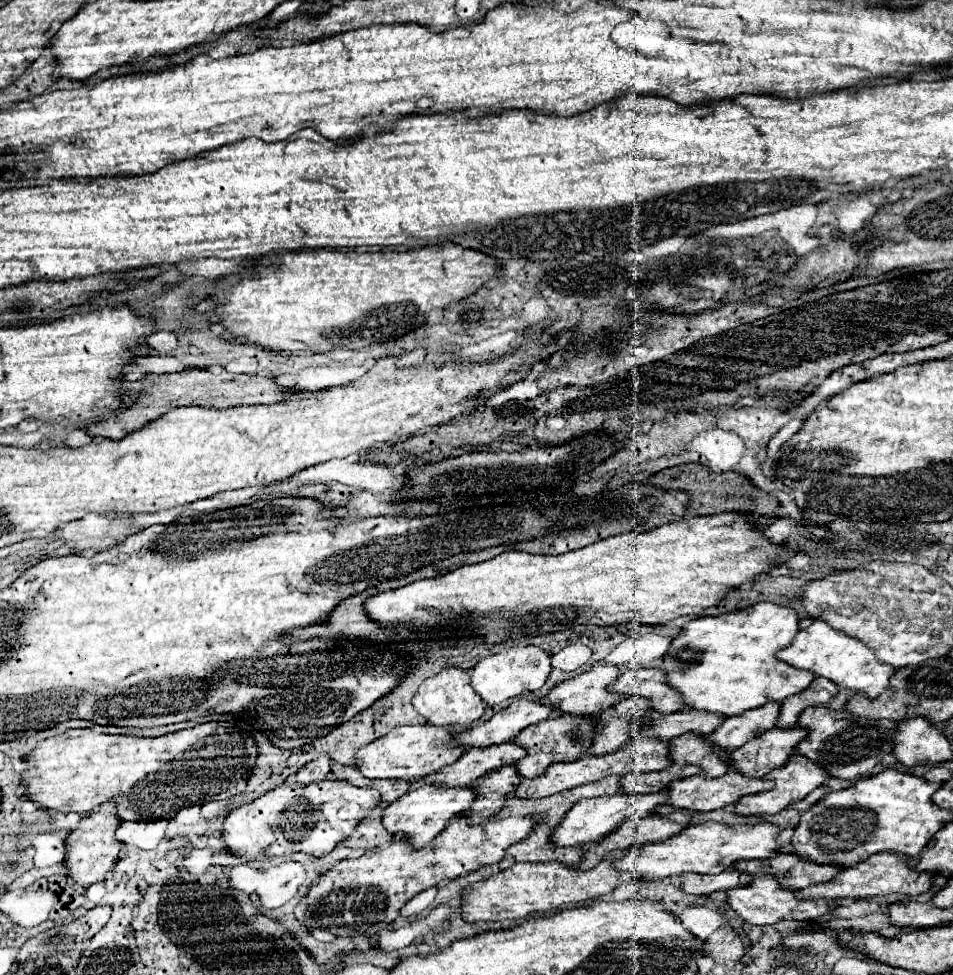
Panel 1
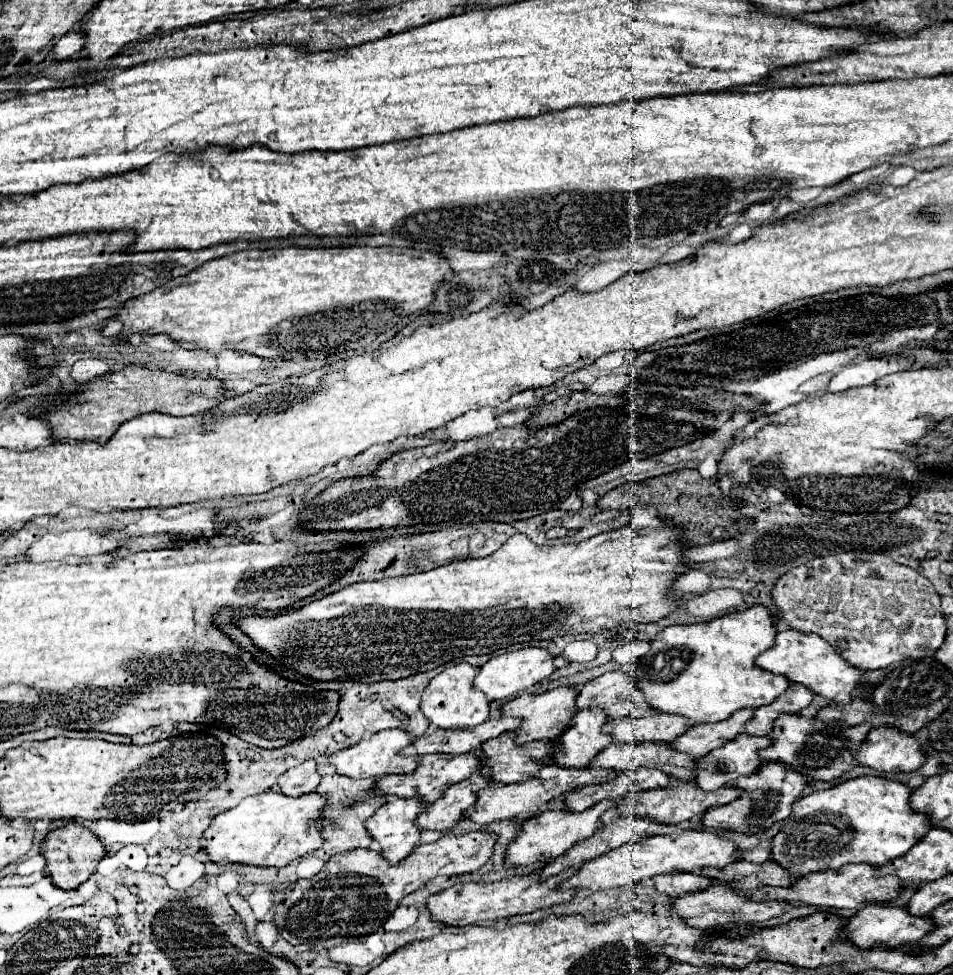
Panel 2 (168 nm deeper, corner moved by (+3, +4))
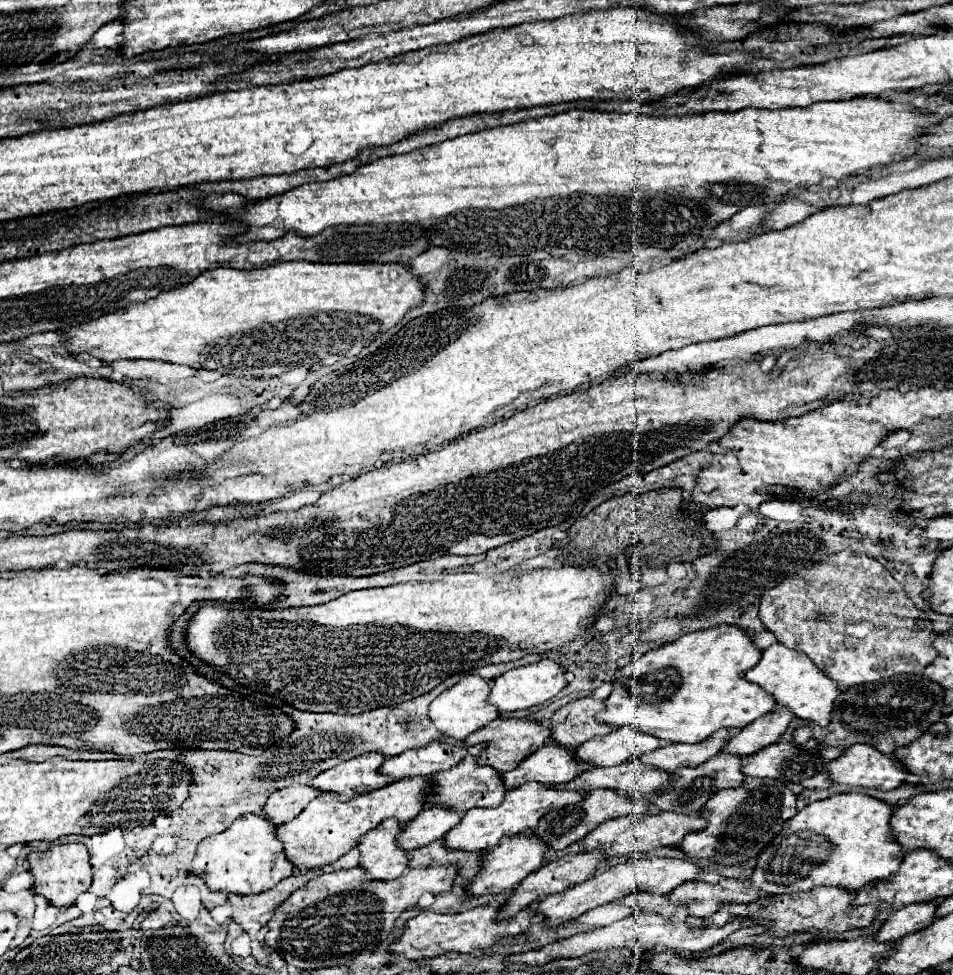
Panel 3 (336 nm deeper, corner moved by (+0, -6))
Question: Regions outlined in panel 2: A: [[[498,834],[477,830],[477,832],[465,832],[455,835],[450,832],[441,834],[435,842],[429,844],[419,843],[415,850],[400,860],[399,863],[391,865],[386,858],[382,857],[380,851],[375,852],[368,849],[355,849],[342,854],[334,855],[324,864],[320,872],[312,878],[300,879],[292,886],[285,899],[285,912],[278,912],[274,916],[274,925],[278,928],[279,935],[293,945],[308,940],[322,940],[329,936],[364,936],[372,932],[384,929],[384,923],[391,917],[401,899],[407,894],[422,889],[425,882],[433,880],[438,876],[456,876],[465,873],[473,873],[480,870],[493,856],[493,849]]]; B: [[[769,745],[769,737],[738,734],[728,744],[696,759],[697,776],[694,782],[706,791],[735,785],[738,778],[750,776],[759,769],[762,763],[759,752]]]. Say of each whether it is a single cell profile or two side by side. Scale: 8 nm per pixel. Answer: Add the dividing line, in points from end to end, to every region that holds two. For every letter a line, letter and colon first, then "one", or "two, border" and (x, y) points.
A: one
B: one

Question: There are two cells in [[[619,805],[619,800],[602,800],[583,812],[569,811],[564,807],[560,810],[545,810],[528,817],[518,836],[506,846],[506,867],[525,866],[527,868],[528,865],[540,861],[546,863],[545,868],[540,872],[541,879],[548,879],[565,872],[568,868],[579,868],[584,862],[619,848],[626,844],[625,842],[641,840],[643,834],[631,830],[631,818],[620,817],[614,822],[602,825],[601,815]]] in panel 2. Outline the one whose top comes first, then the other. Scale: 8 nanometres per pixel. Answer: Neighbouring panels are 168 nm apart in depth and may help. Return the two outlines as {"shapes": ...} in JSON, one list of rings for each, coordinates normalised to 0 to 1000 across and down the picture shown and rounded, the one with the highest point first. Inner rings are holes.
{"shapes":[[[[632,821],[632,823],[615,829],[612,833],[597,832],[592,828],[588,831],[572,831],[554,838],[544,857],[539,858],[539,862],[531,868],[531,889],[551,888],[553,890],[556,886],[566,883],[575,885],[578,881],[589,878],[597,873],[597,870],[602,870],[611,862],[617,862],[619,857],[622,857],[622,854],[626,853],[632,846],[631,836],[650,826],[650,821]]],[[[647,839],[644,843],[630,846],[626,853],[622,854],[617,862],[611,862],[602,870],[597,870],[597,873],[573,885],[572,890],[567,894],[568,902],[584,898],[599,889],[608,890],[613,884],[650,870],[657,866],[656,864],[668,864],[673,859],[675,855],[662,851],[662,839]]]]}

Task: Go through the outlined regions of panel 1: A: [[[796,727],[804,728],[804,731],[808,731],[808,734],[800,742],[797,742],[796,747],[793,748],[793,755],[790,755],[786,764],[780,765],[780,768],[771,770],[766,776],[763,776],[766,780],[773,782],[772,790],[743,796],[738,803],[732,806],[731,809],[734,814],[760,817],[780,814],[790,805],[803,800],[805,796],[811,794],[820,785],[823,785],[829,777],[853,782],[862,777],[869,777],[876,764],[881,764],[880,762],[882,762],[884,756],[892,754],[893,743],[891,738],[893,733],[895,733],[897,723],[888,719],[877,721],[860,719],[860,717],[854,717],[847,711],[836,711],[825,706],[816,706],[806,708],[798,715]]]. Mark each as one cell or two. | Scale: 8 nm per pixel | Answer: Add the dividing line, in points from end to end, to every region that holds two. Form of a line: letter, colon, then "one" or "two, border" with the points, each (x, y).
A: two, border (793, 755), (803, 755), (823, 769), (829, 776)

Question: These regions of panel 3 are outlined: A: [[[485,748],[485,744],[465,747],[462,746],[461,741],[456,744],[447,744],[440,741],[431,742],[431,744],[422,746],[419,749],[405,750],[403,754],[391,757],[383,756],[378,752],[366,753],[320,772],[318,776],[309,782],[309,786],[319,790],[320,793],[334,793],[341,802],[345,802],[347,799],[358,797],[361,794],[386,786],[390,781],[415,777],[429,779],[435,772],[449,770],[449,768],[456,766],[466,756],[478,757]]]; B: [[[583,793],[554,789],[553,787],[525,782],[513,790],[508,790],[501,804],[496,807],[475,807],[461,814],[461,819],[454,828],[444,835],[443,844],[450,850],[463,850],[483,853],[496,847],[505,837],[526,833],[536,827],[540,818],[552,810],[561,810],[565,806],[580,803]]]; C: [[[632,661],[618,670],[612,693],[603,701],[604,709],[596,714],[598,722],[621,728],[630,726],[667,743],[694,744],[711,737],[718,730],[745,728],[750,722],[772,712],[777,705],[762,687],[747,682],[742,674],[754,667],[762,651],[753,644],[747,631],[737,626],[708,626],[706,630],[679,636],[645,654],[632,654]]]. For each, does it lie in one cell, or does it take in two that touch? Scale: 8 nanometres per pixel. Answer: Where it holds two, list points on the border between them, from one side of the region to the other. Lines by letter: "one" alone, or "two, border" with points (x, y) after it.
A: two, border (387, 757), (379, 766), (379, 771), (390, 780)
B: one
C: one

